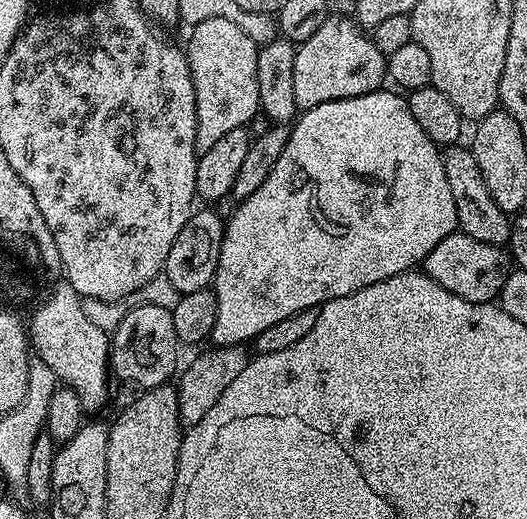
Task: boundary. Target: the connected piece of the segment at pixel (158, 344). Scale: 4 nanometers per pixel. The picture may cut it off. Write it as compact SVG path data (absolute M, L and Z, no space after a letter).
M138 302L128 309L110 336L110 367L117 379L119 376L122 380L135 380L139 389L159 388L179 371L178 351L180 345L172 322L172 311Z

